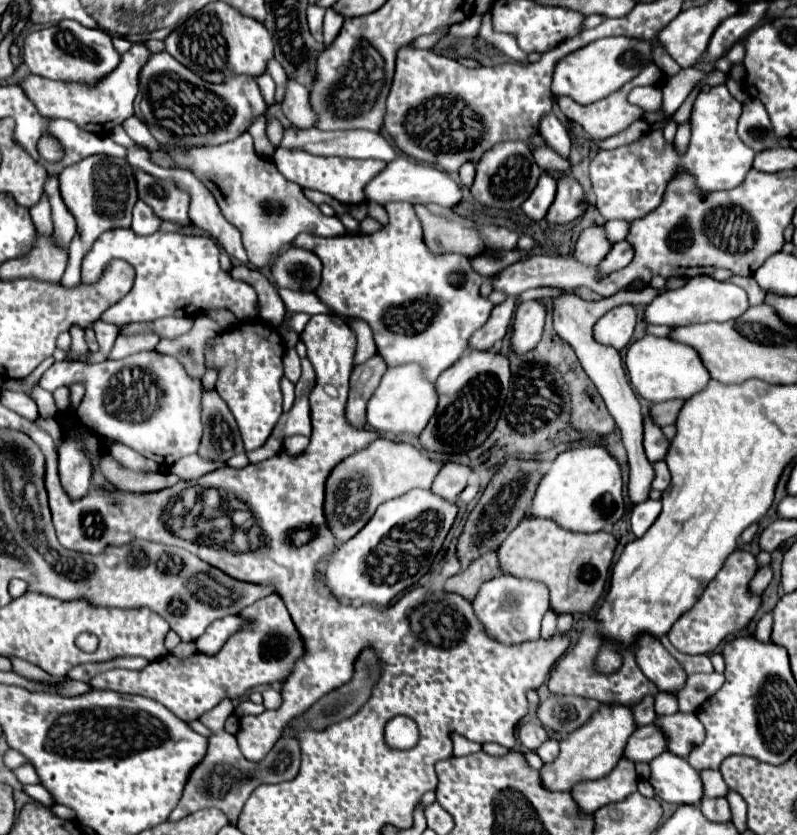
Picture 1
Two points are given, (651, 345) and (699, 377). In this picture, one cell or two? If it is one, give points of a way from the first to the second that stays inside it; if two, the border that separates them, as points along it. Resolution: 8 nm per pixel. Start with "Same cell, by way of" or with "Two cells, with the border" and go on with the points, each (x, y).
Same cell, by way of (674, 364)

